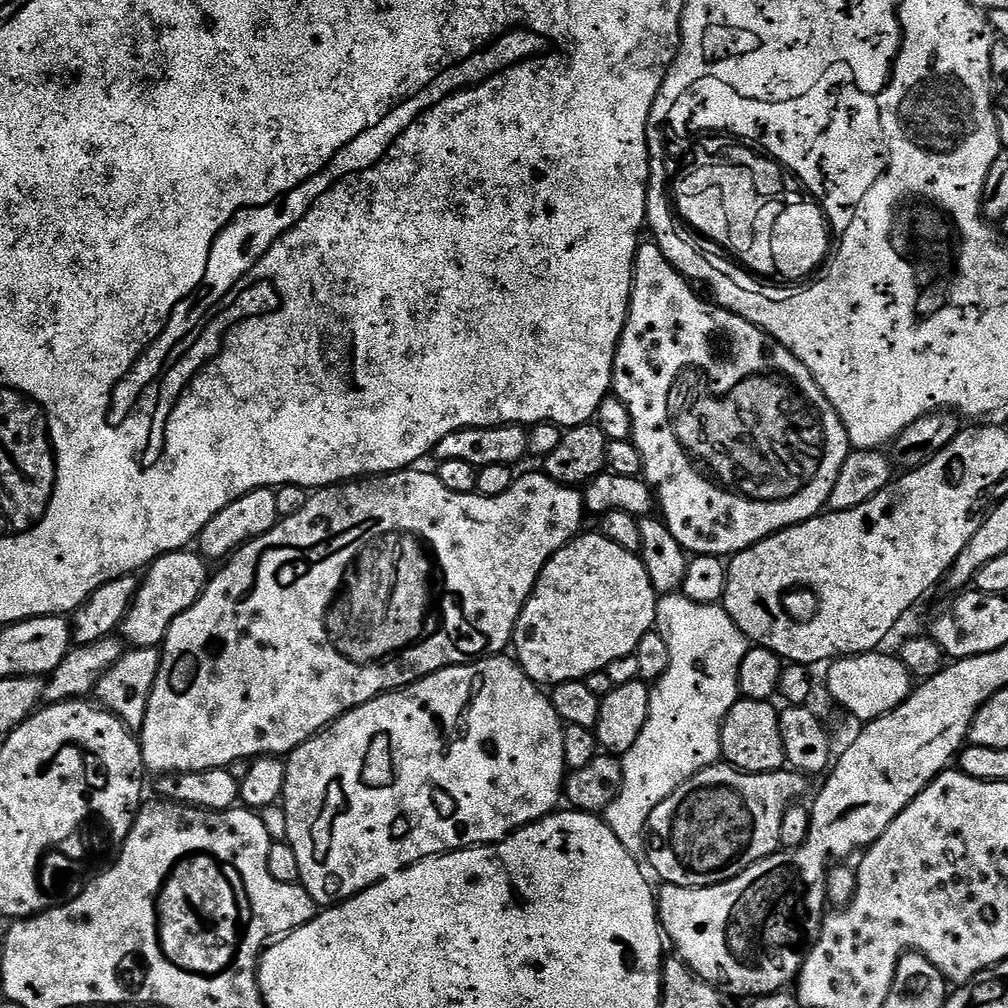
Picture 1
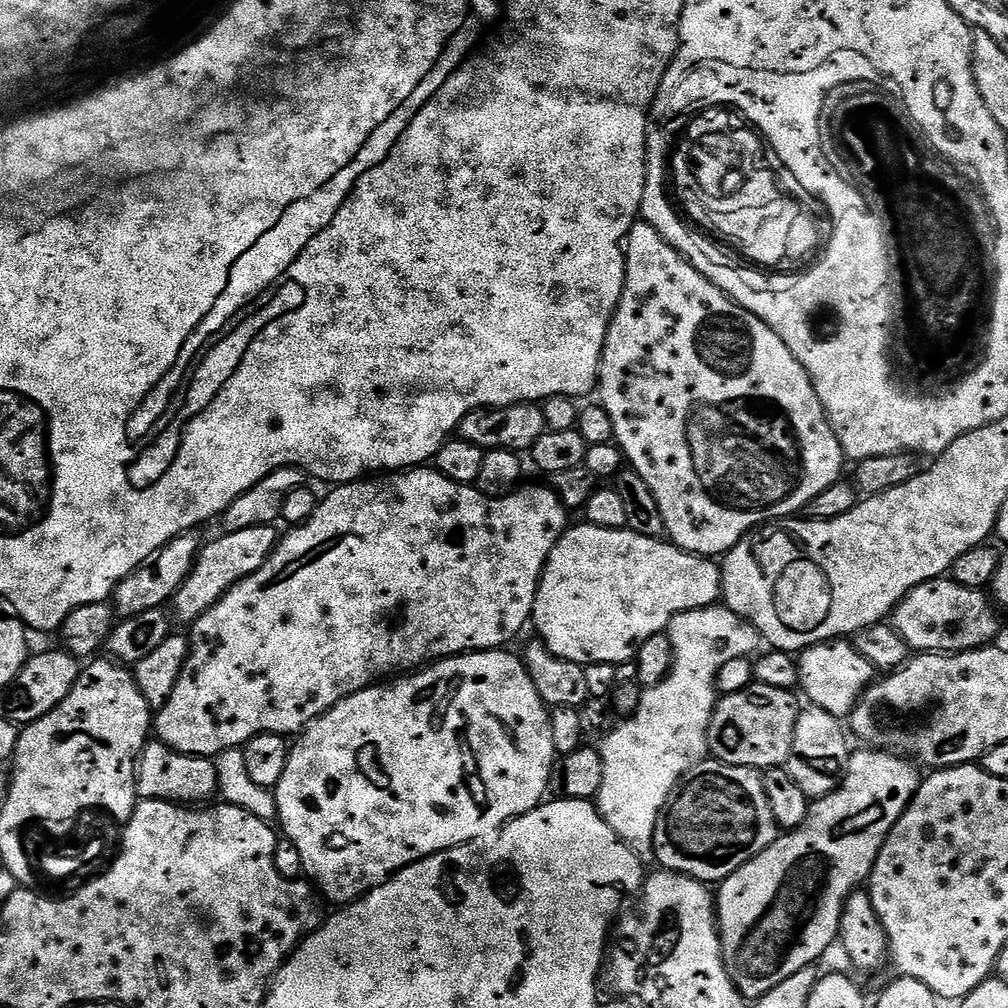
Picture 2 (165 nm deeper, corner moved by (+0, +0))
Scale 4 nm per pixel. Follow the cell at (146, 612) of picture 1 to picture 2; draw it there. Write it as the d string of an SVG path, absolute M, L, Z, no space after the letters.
M271 524L254 526L250 530L224 532L217 540L212 540L201 547L196 555L196 565L190 570L186 582L178 590L178 594L170 602L170 612L177 625L191 626L196 623L206 610L215 606L238 582L242 582L250 574L254 574L270 558L276 549L277 529Z

